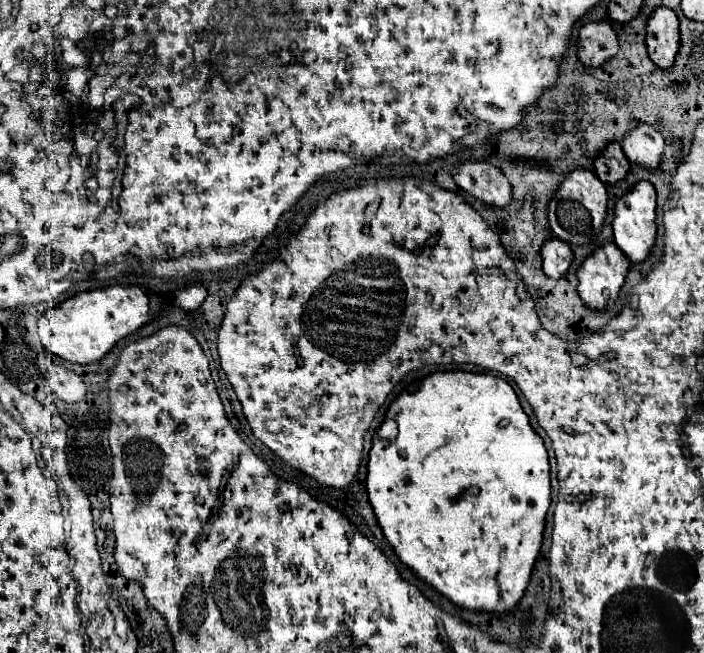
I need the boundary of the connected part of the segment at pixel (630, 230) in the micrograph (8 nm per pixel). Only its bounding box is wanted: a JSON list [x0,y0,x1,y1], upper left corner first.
[613,182,655,262]

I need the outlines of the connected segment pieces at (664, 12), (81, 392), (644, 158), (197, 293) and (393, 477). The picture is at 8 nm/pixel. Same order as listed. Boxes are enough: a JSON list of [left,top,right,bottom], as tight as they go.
[[645,6,679,68],[47,364,85,404],[621,124,665,168],[177,284,207,310],[367,370,551,614]]

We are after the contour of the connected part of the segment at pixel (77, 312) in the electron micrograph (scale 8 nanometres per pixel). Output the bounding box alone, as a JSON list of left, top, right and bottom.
[39,286,153,364]

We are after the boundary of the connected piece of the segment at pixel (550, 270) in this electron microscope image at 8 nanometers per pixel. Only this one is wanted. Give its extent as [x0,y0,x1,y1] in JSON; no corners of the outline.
[541,238,573,278]

